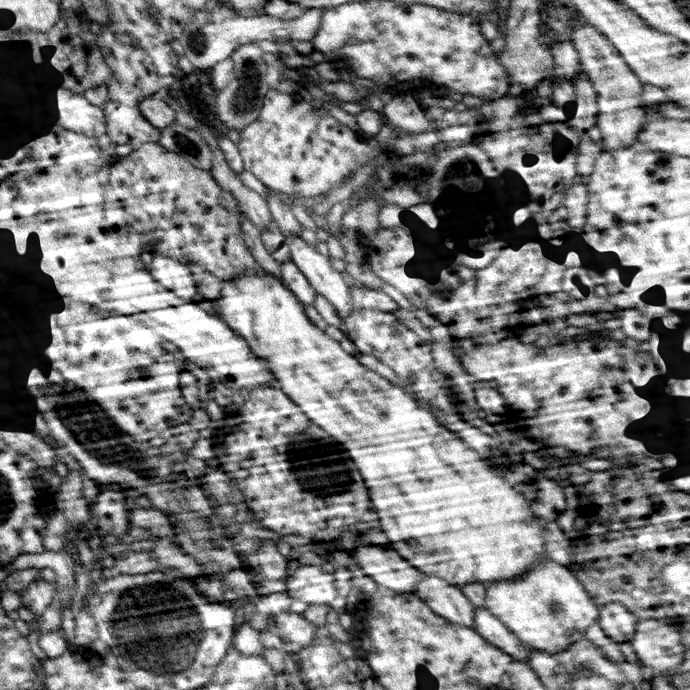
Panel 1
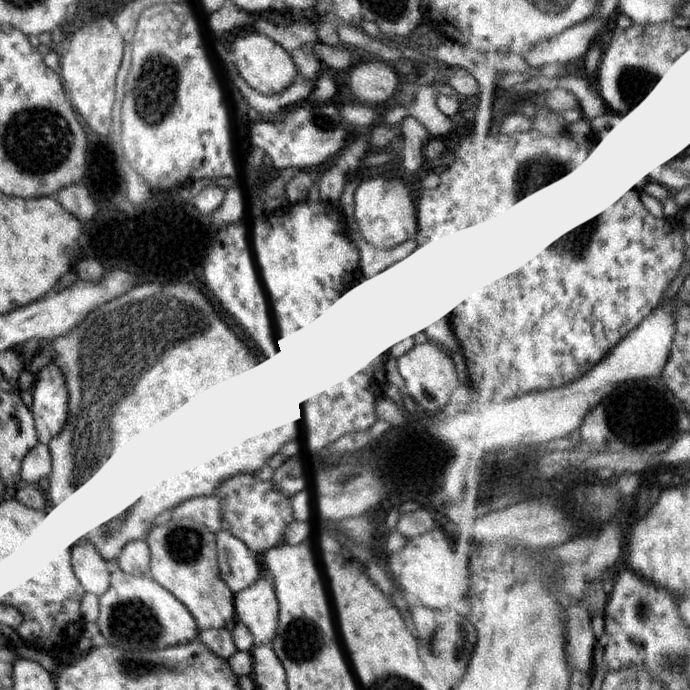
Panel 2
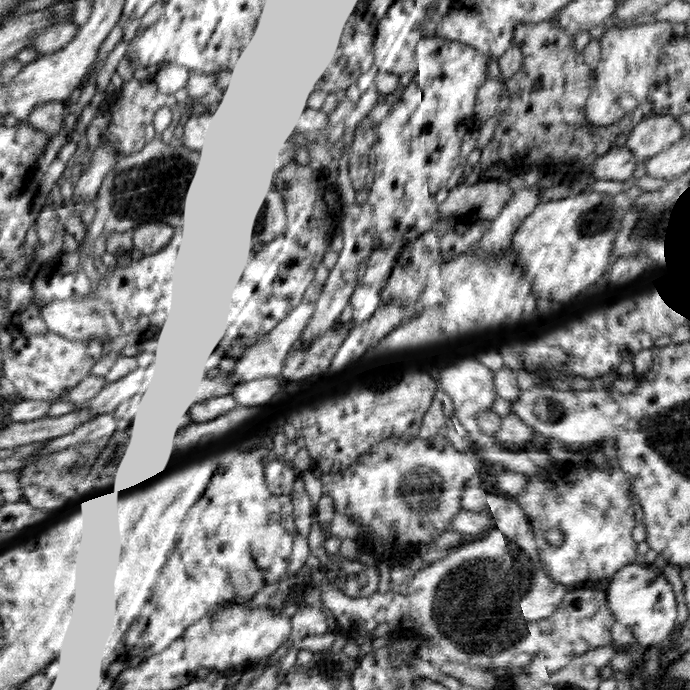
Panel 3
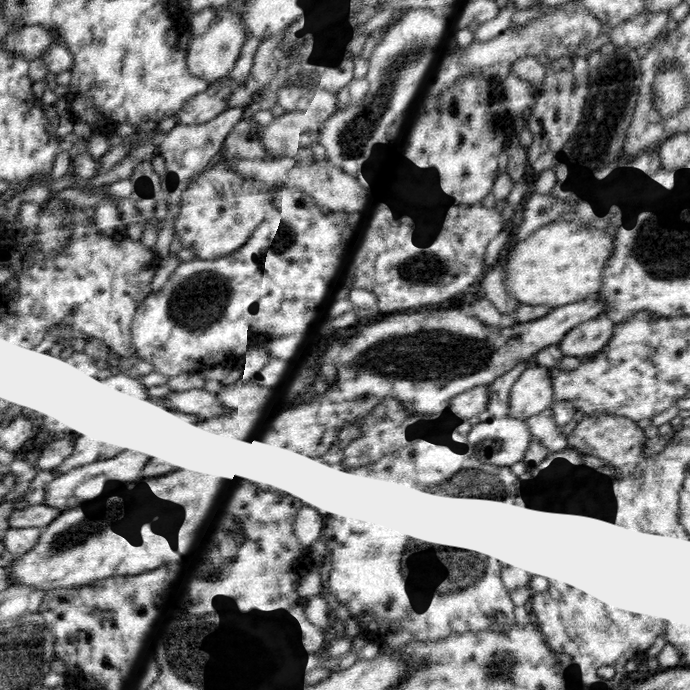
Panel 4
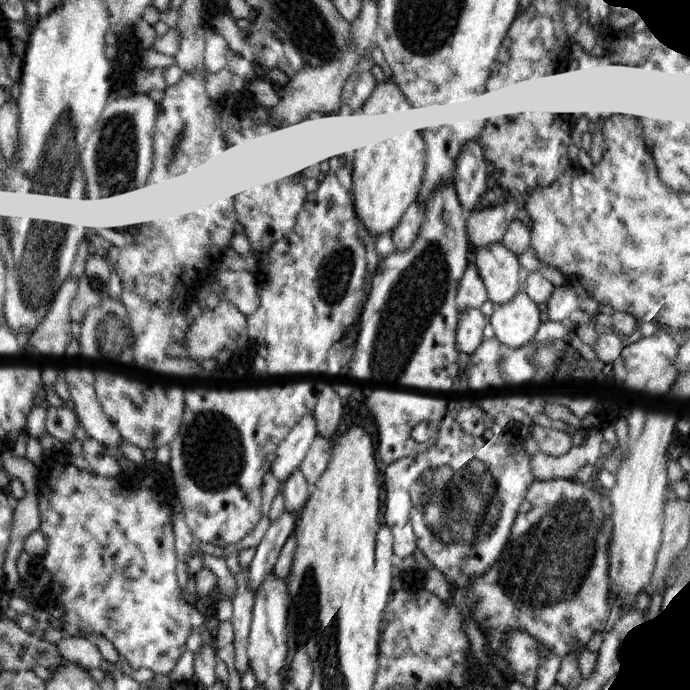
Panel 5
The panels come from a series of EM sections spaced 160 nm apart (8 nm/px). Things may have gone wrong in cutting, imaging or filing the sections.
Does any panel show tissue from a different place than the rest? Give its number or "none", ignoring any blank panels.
2

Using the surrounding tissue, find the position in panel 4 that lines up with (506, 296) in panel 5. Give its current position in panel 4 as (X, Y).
(500, 423)

